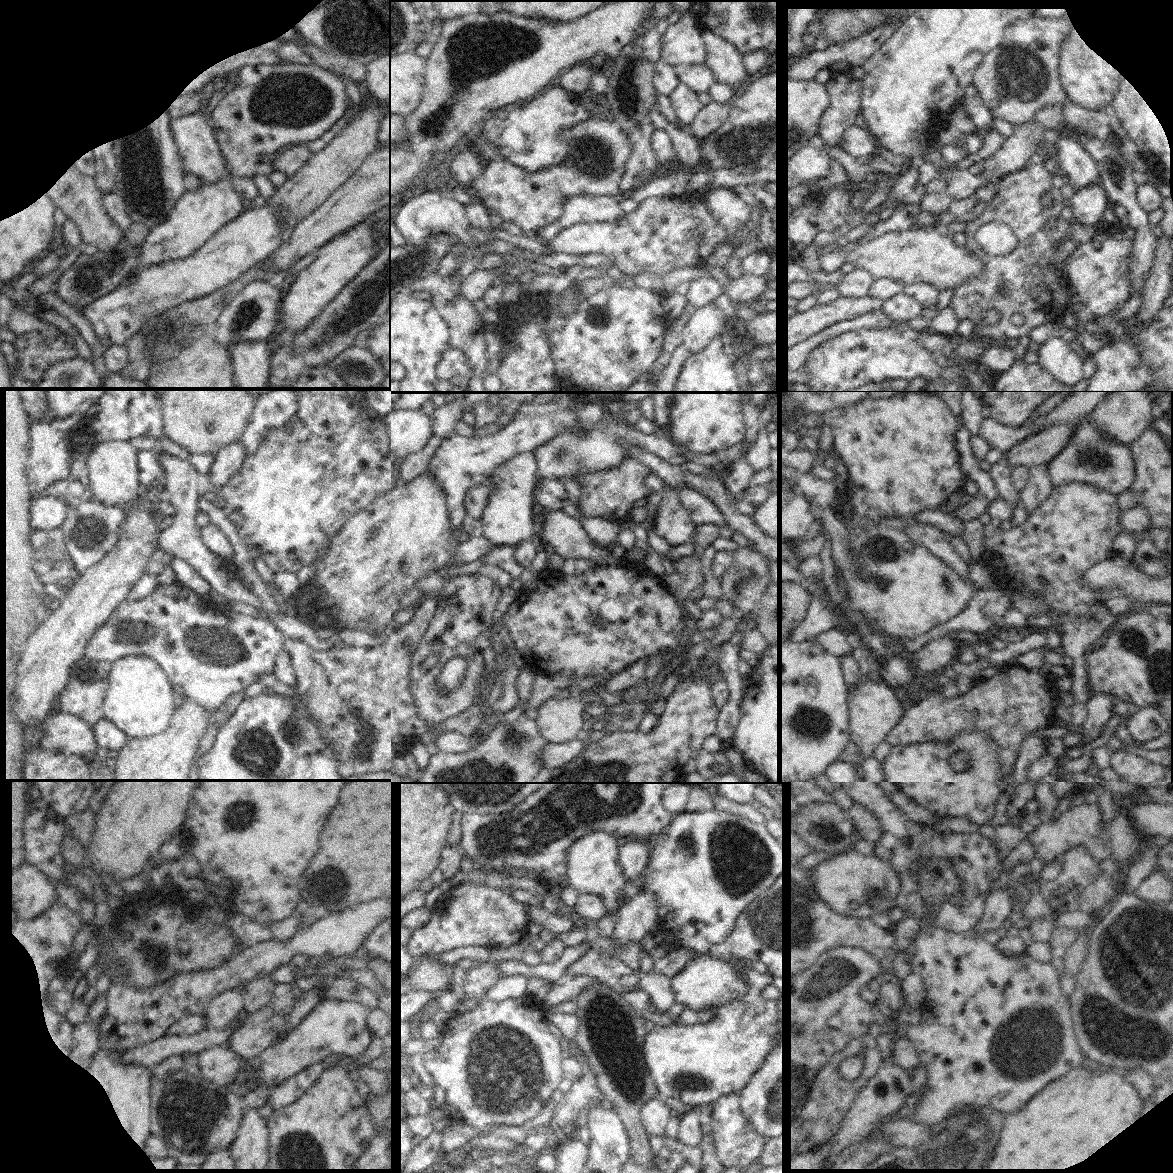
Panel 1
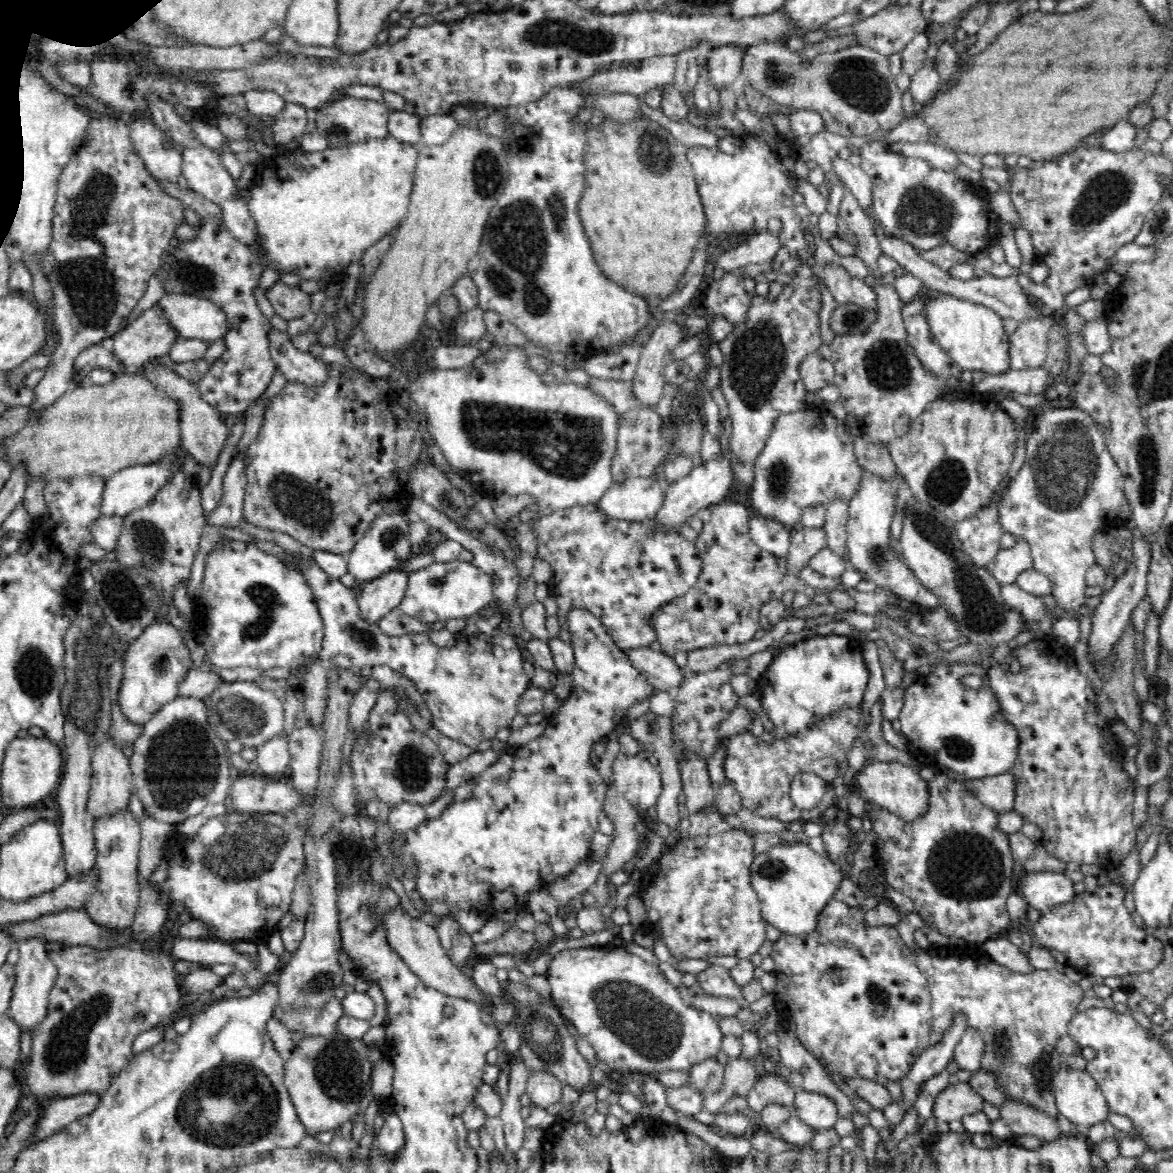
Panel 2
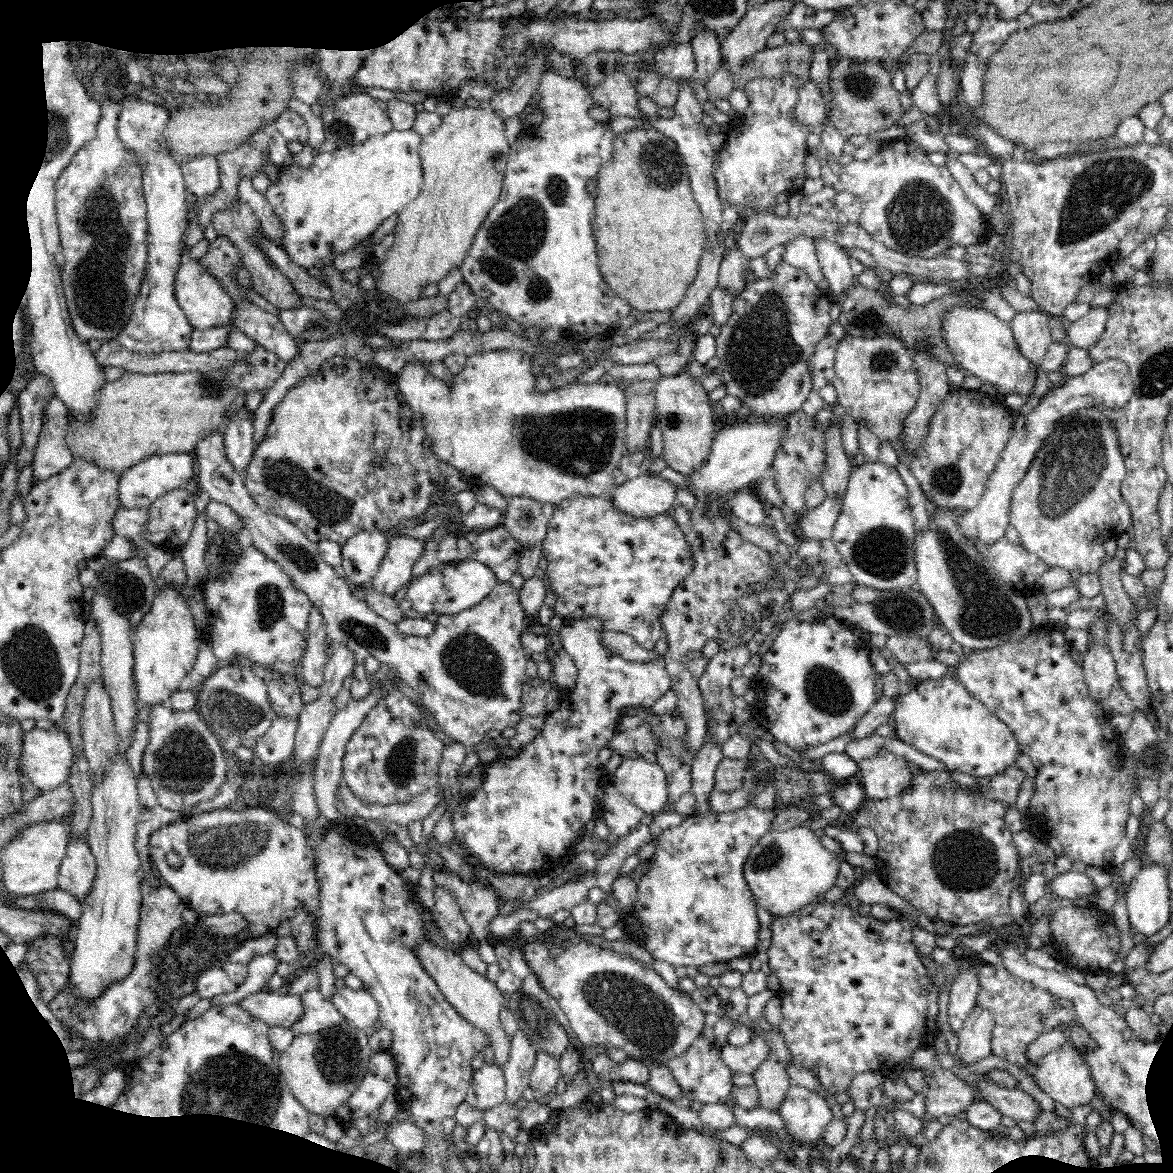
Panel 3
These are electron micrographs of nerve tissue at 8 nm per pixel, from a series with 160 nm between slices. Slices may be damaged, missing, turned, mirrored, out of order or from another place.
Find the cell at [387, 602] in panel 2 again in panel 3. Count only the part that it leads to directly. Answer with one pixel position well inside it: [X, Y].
[395, 571]

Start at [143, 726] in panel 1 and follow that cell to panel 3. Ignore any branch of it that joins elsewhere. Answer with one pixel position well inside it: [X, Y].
[326, 209]

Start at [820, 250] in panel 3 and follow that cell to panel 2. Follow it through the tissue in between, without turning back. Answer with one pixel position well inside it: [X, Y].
[845, 290]

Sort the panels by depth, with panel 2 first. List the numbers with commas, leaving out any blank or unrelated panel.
2, 3, 1

